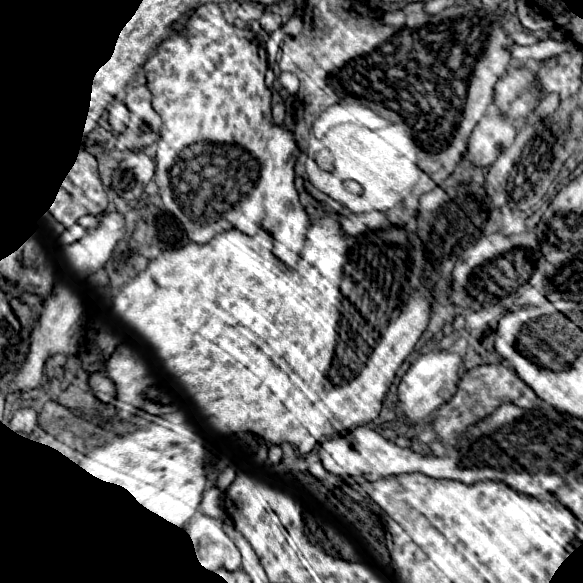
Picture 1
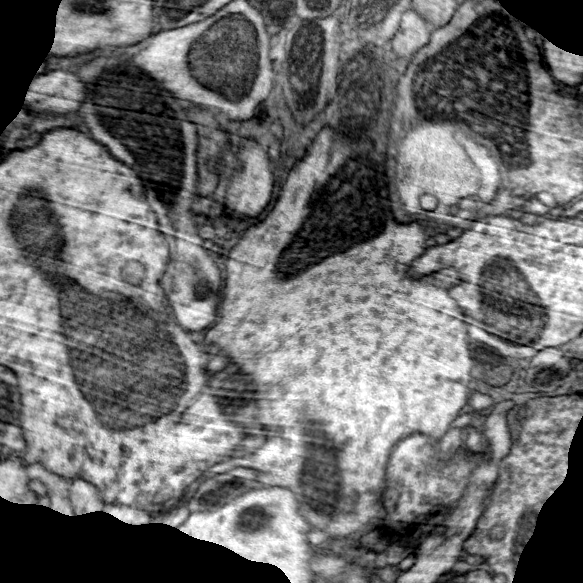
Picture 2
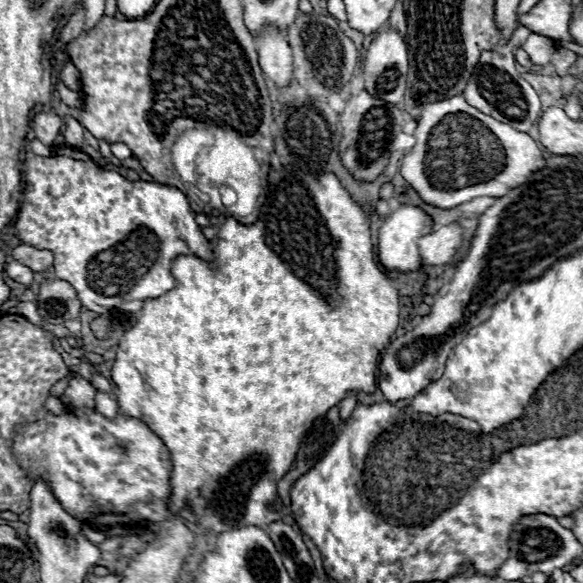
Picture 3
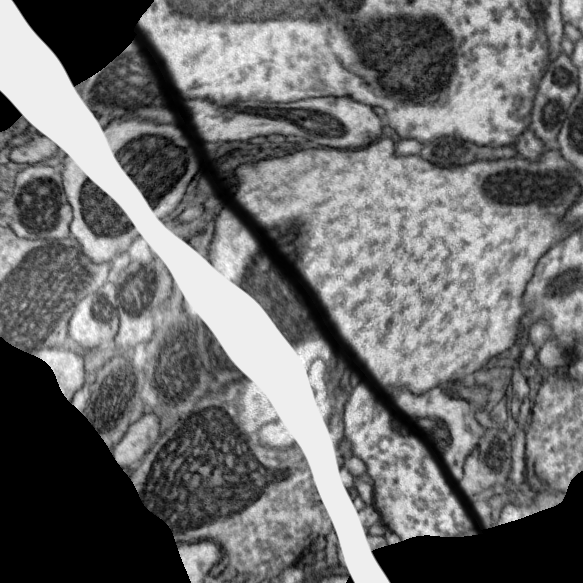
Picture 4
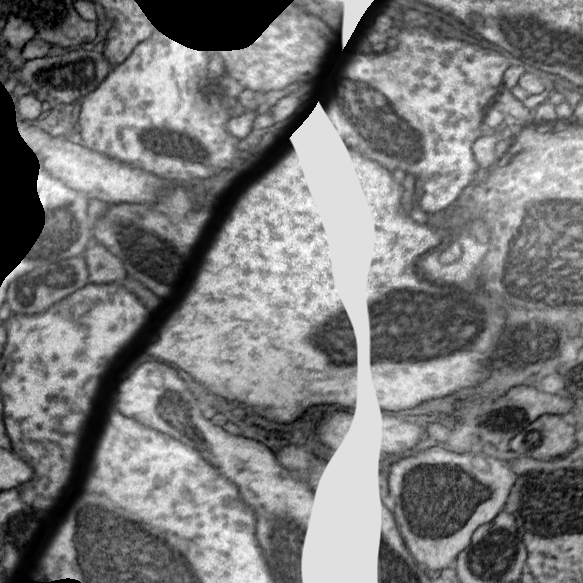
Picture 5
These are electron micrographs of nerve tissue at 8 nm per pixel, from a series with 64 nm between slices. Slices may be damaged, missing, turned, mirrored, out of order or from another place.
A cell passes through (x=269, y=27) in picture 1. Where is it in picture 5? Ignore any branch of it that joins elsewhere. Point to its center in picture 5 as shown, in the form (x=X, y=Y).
(x=508, y=104)

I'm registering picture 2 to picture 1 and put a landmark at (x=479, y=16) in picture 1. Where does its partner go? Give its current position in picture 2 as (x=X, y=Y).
(x=504, y=26)

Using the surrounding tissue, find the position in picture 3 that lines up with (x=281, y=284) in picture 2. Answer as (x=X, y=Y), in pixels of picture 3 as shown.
(x=337, y=325)

